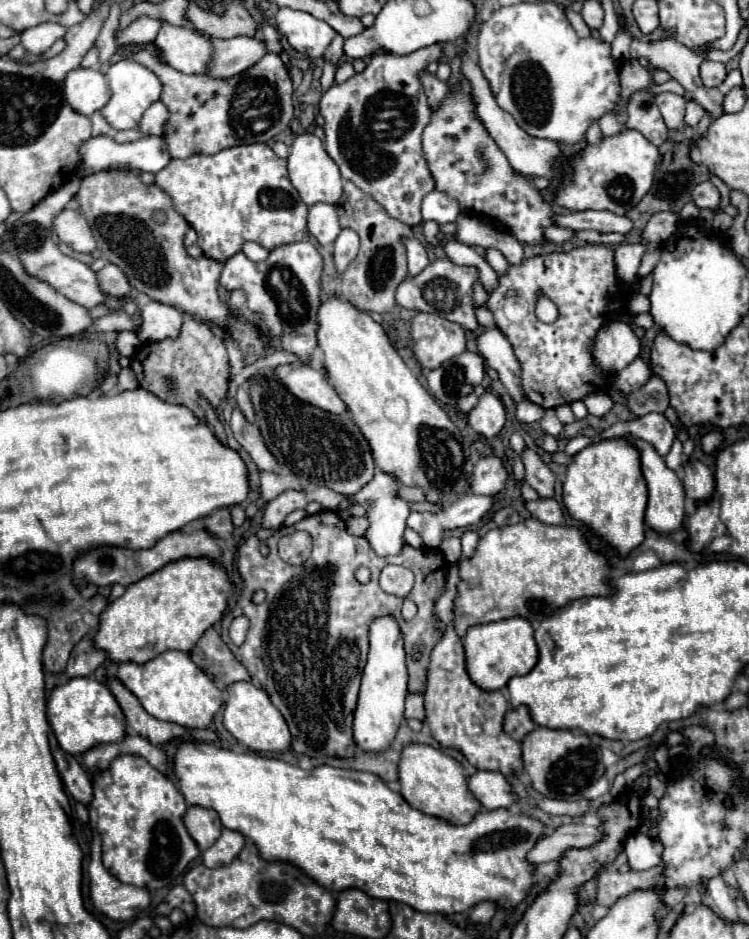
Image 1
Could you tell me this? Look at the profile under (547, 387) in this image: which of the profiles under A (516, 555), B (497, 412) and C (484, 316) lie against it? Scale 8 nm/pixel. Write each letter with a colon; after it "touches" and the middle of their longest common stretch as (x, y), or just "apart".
A: apart
B: apart
C: touches (491, 314)

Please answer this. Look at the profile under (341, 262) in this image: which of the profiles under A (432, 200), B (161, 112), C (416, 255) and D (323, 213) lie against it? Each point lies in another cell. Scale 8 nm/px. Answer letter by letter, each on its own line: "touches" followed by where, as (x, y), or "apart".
A: apart
B: apart
C: apart
D: touches (336, 237)

